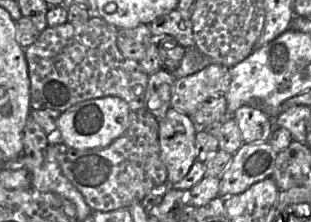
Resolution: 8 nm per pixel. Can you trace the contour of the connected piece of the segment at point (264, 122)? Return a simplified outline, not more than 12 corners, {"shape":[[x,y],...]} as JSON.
{"shape":[[256,106],[233,114],[244,143],[268,142],[272,118]]}

